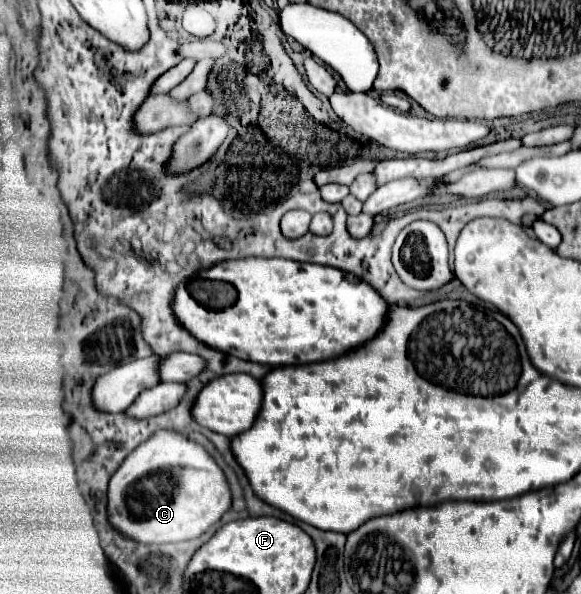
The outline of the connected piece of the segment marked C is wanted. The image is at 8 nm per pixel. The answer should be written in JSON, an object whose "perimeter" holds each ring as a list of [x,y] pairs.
{"perimeter":[[[157,430],[149,440],[141,442],[119,466],[109,482],[109,520],[125,536],[143,544],[167,544],[193,540],[205,534],[231,508],[231,488],[209,452],[175,430]]]}

